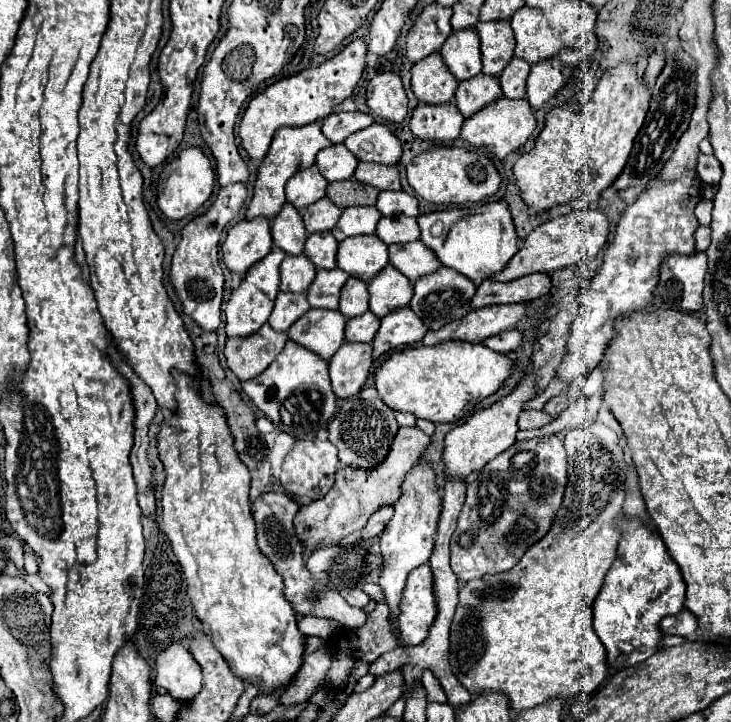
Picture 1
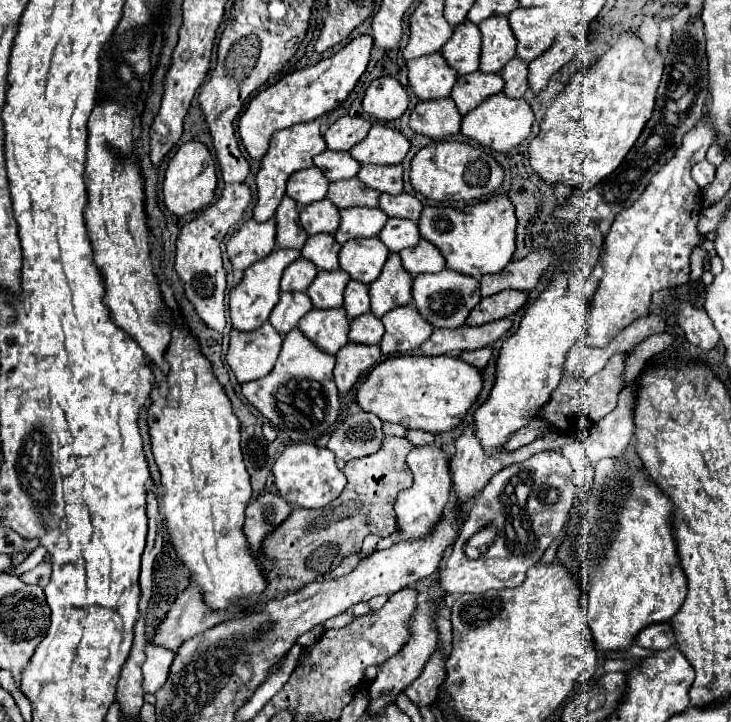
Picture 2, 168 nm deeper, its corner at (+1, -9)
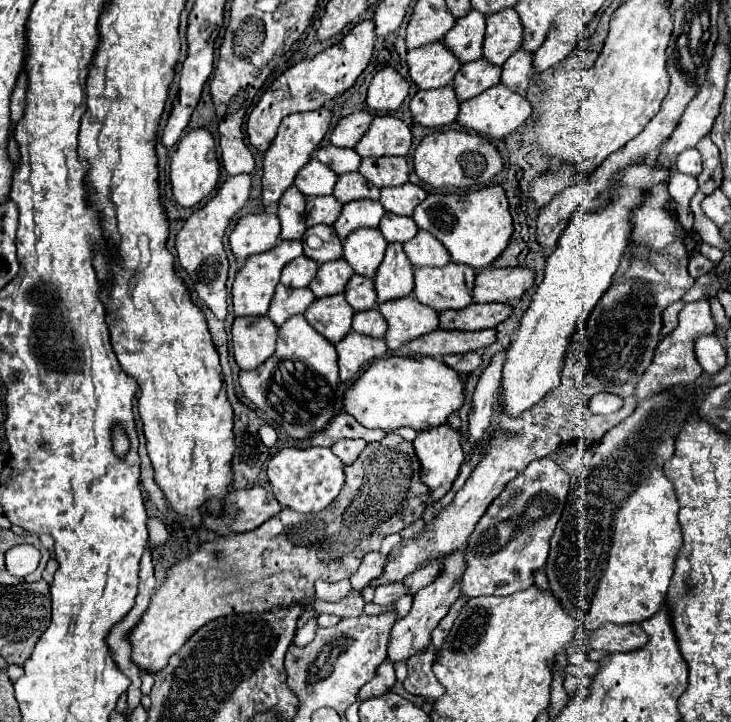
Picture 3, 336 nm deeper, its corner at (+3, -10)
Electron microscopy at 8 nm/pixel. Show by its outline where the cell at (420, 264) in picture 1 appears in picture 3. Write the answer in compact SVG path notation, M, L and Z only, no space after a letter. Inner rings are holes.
M419 231L403 249L415 267L445 267L451 261L449 251L427 231Z

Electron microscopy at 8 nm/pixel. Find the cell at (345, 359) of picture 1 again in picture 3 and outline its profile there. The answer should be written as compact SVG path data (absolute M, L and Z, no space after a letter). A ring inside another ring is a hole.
M355 331L347 333L345 339L341 339L335 345L335 349L339 353L339 379L341 381L349 381L357 377L363 365L387 353L385 339L369 339L367 335L357 335Z

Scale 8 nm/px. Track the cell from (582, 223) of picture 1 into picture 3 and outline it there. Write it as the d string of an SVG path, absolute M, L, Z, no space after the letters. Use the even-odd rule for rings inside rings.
M531 267L483 269L475 277L475 303L509 303L519 299L535 281Z

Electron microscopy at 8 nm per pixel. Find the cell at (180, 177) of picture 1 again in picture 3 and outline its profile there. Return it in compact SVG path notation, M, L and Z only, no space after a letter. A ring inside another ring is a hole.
M193 129L177 143L177 151L171 157L171 175L169 177L171 177L173 199L181 207L195 207L215 191L217 181L219 181L219 163L217 163L217 155L215 155L215 141L209 131Z

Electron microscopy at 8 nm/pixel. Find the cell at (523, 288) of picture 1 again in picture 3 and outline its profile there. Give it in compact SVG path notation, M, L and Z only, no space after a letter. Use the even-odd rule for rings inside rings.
M473 303L461 311L443 311L439 315L441 329L459 329L459 331L479 331L497 327L513 313L509 303Z

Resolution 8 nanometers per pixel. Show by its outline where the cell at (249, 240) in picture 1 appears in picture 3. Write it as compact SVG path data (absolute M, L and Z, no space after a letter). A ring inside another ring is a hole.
M253 213L239 219L237 227L229 235L231 251L237 261L245 261L249 255L269 251L279 241L279 219L269 213Z

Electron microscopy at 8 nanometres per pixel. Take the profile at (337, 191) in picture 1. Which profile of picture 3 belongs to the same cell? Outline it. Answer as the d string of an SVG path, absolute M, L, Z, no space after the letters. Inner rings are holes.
M357 171L355 173L345 173L345 175L339 175L337 183L335 183L335 189L333 189L333 197L345 205L349 201L359 201L359 199L373 199L377 201L379 199L379 189L369 185L365 177L361 177Z

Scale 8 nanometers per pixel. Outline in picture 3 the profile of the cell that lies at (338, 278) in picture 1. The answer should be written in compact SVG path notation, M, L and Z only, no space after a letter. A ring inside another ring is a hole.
M337 259L333 263L323 263L315 275L315 279L309 283L309 289L315 293L317 299L343 293L347 281L351 279L353 269L345 259Z

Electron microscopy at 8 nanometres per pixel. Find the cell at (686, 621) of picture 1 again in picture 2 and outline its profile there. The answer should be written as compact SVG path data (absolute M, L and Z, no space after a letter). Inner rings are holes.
M651 624L647 630L639 632L639 638L635 638L635 644L647 650L667 650L675 646L675 636L669 624Z

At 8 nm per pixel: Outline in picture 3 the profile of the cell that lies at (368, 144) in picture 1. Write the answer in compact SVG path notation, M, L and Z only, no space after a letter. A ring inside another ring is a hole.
M377 115L371 121L369 131L355 145L355 151L361 157L391 157L391 155L407 155L411 149L411 131L409 127L389 115Z

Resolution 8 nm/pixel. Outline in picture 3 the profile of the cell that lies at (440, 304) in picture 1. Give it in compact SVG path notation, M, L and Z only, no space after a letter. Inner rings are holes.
M459 263L445 267L415 269L413 295L423 305L443 313L447 309L463 309L473 303L475 269Z

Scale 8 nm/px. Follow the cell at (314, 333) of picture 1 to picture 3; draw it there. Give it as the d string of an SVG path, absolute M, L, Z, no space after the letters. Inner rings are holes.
M341 293L325 299L315 299L313 307L305 311L305 319L329 343L339 343L351 331L353 313L353 307L345 303L345 295Z

